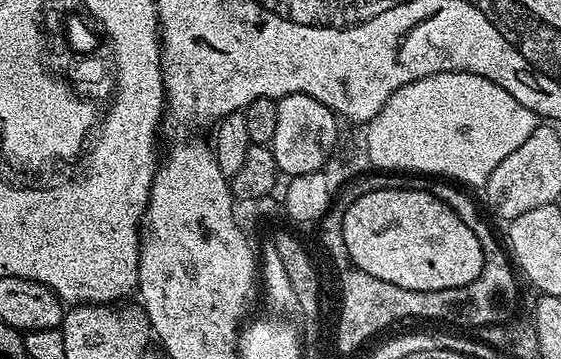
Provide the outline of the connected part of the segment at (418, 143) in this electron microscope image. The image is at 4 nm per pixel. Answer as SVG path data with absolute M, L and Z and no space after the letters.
M440 72L395 90L377 117L368 121L369 133L365 136L363 147L370 165L377 170L438 172L441 175L438 177L452 178L461 186L483 186L491 170L495 170L495 166L499 166L499 162L503 162L515 146L523 146L538 126L539 117L527 110L527 106L515 102L515 98L511 98L511 94L495 82L470 72Z

